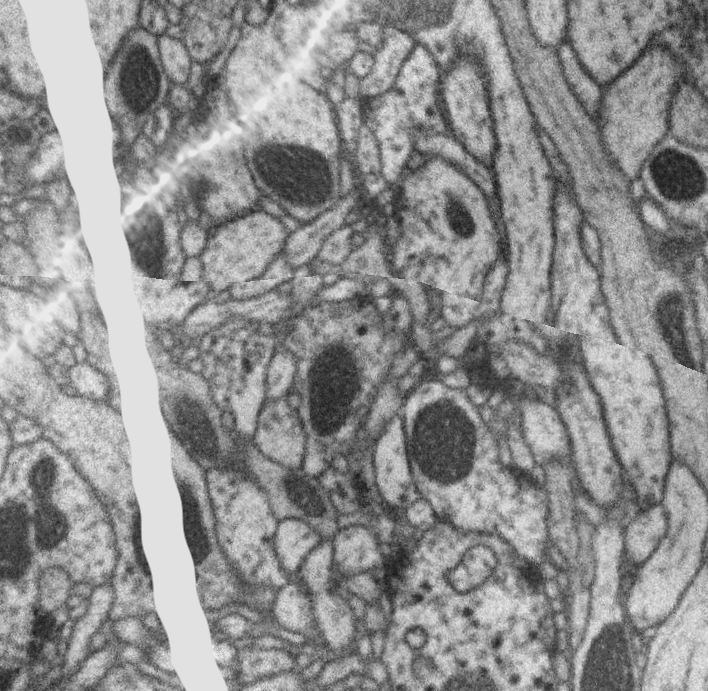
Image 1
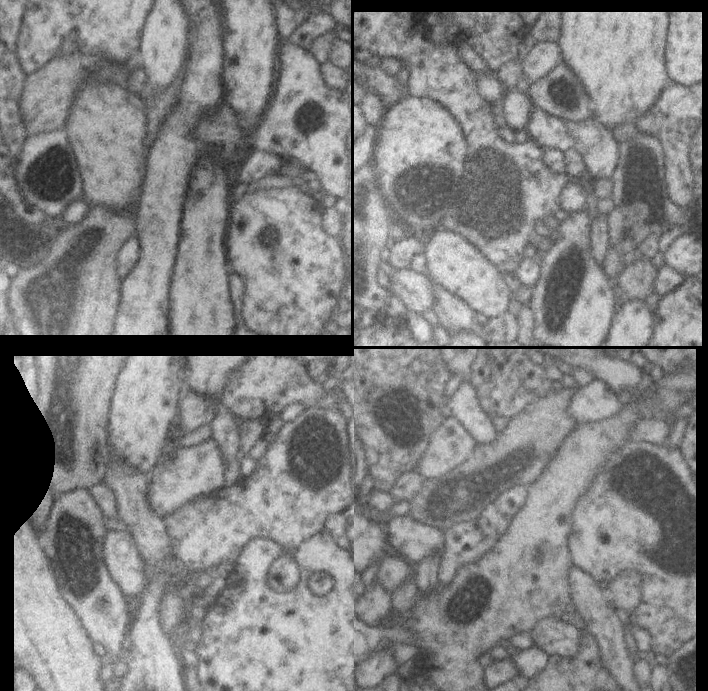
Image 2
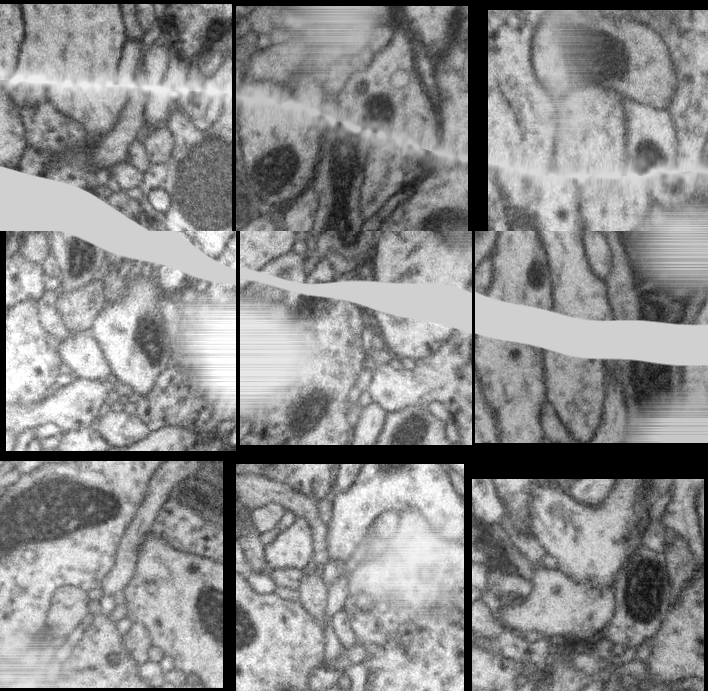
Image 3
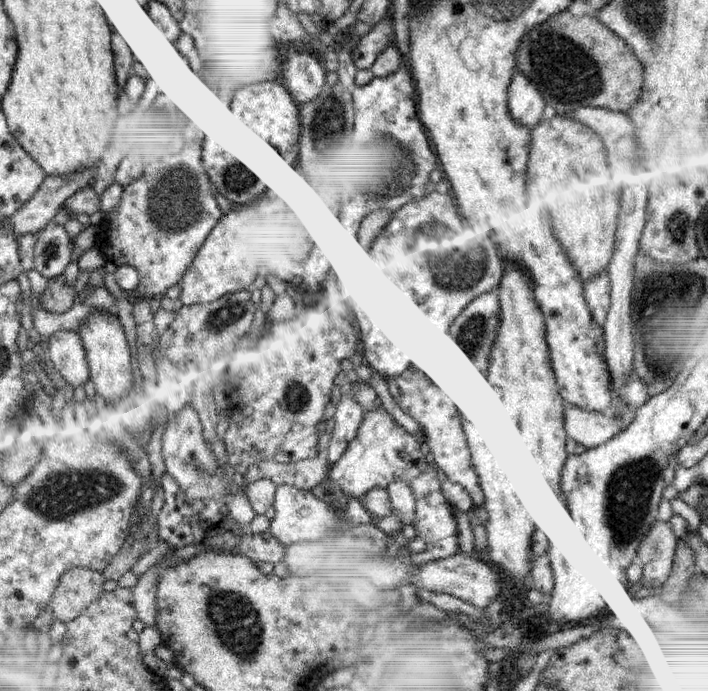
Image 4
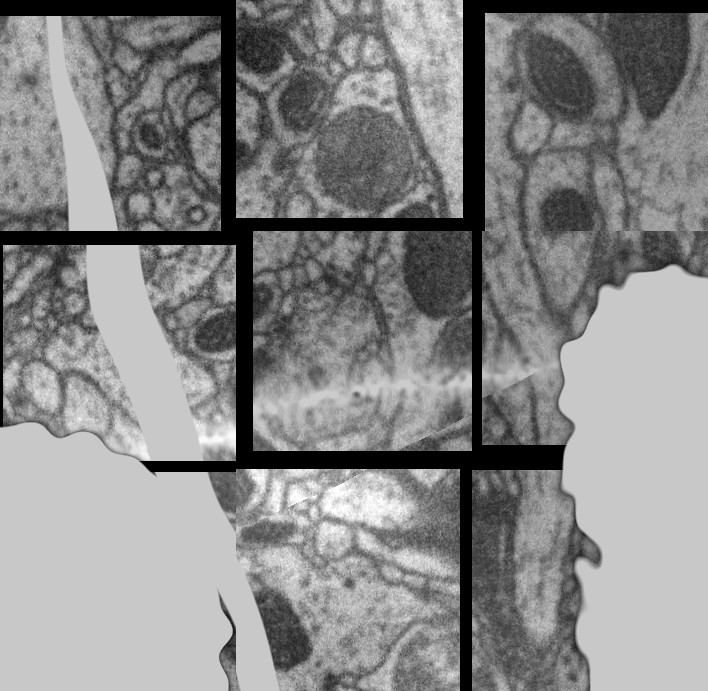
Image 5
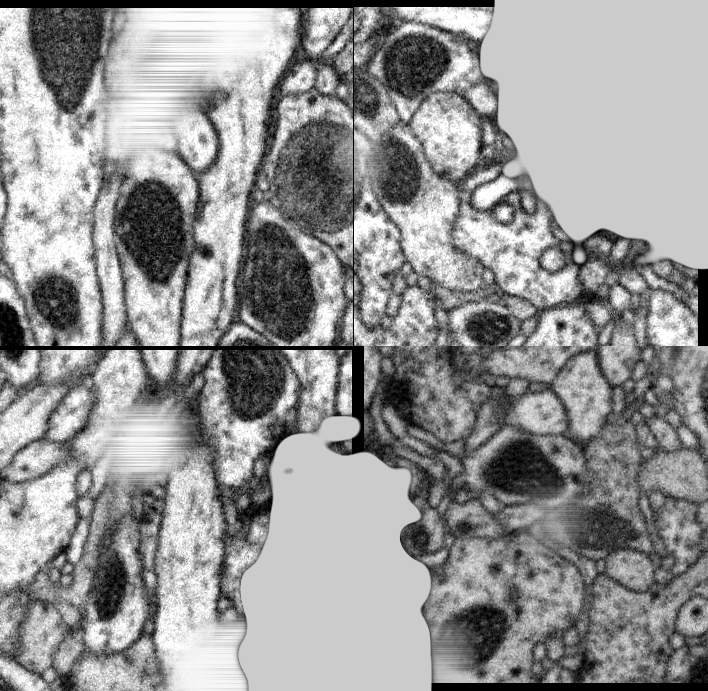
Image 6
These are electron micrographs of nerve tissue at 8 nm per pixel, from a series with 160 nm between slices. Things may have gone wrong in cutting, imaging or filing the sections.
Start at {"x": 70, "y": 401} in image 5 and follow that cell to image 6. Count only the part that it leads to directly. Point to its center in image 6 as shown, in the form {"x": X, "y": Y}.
{"x": 587, "y": 396}

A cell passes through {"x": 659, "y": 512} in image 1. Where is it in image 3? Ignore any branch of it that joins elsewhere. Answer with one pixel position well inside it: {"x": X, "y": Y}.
{"x": 557, "y": 606}

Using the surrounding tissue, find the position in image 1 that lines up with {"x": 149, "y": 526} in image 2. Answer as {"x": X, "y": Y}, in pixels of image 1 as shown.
{"x": 608, "y": 508}

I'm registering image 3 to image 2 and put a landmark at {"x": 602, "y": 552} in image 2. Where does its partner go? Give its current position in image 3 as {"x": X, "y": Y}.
{"x": 84, "y": 569}

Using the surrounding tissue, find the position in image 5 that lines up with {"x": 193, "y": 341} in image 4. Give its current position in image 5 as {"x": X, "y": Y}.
{"x": 218, "y": 340}

